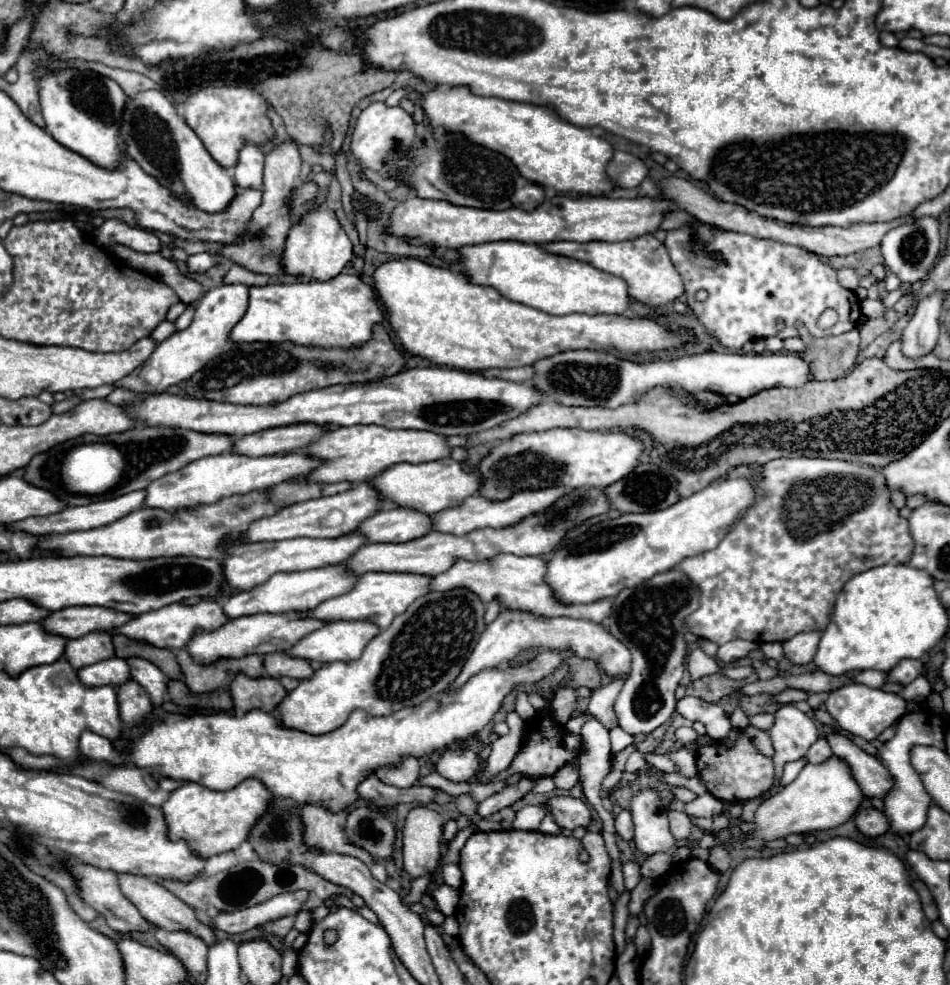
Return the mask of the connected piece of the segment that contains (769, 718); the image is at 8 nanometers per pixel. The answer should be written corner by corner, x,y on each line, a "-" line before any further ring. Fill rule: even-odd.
759,713
749,718
749,724
756,728
767,731
774,722
774,714

